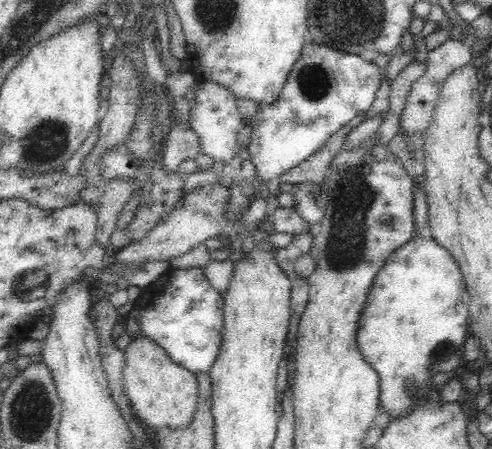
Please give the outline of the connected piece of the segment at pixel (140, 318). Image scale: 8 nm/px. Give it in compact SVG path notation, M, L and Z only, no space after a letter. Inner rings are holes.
M200 267L187 269L169 269L158 281L143 289L142 294L135 300L132 309L122 318L125 332L130 339L146 337L162 347L166 355L174 363L198 376L208 373L221 351L221 342L225 329L223 323L224 300L208 283L206 275Z

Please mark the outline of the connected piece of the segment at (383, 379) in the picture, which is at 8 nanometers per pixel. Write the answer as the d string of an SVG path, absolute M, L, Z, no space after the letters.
M415 234L386 256L370 284L366 304L358 316L356 344L366 363L378 373L379 409L385 410L392 421L409 415L414 407L438 395L440 387L433 382L438 370L432 368L462 351L468 336L469 298L456 260L434 239Z

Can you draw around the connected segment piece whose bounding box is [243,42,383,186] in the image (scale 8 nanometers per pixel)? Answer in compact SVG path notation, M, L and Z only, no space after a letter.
M306 43L284 84L282 96L271 105L258 106L257 113L251 122L253 131L243 155L254 164L257 181L268 186L281 174L312 156L333 134L336 134L353 118L370 110L373 101L378 96L378 88L382 80L382 71L372 61L368 62L356 55L356 52L347 53L326 47L326 45Z

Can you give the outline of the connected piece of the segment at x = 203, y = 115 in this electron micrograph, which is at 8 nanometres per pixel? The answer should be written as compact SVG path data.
M200 82L196 89L196 99L190 103L189 126L198 135L200 152L212 158L213 162L221 162L223 166L231 163L236 156L236 140L238 130L242 127L243 118L238 112L237 100L227 92L226 88L216 82Z

